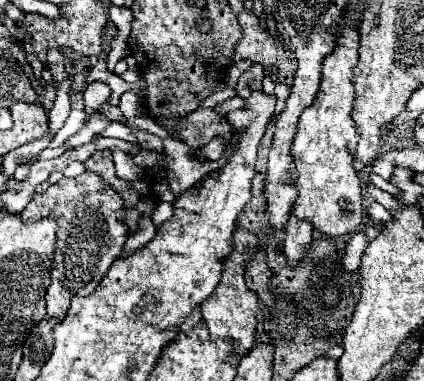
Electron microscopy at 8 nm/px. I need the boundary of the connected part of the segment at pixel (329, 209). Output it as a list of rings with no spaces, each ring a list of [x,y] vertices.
[[[340,19],[340,23],[338,23],[338,27],[336,27],[336,31],[340,33],[340,37],[338,37],[338,47],[334,49],[334,53],[330,53],[326,59],[324,59],[324,63],[322,63],[322,81],[320,81],[320,89],[318,89],[318,95],[316,95],[316,103],[312,103],[310,107],[306,107],[304,109],[304,113],[300,115],[300,123],[298,123],[298,133],[296,133],[296,137],[294,137],[294,143],[292,143],[292,157],[294,157],[294,165],[296,165],[296,173],[298,173],[298,179],[296,179],[296,183],[294,183],[294,187],[296,187],[296,191],[298,191],[298,199],[294,201],[294,205],[292,205],[292,215],[296,215],[300,221],[310,221],[312,223],[312,227],[314,227],[314,231],[318,231],[320,235],[324,235],[324,237],[338,237],[338,235],[346,235],[346,233],[354,233],[354,231],[358,231],[358,227],[362,225],[362,181],[360,181],[360,177],[356,175],[356,171],[354,171],[354,149],[356,149],[356,145],[358,145],[358,135],[356,135],[356,127],[354,127],[354,121],[352,121],[352,117],[350,117],[350,113],[352,113],[352,99],[354,99],[354,87],[352,87],[352,67],[358,63],[358,29],[356,27],[350,27],[350,21],[346,21],[346,19]]]

